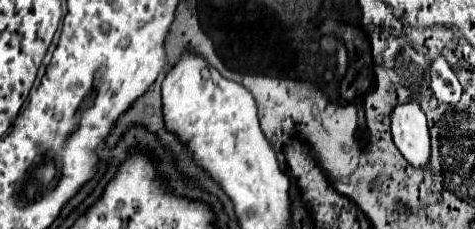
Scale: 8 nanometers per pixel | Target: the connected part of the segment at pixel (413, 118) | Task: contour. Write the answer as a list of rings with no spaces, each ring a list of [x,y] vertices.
[[[416,102],[392,110],[392,136],[402,156],[414,168],[430,168],[430,134],[426,116]]]

